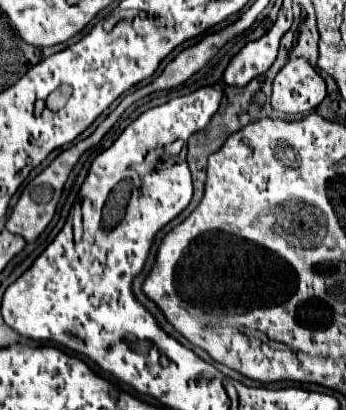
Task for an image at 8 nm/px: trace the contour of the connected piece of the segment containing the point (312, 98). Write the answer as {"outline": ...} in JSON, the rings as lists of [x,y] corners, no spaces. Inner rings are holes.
{"outline":[[[305,58],[289,60],[273,80],[271,104],[285,114],[307,114],[325,98],[325,80]]]}

